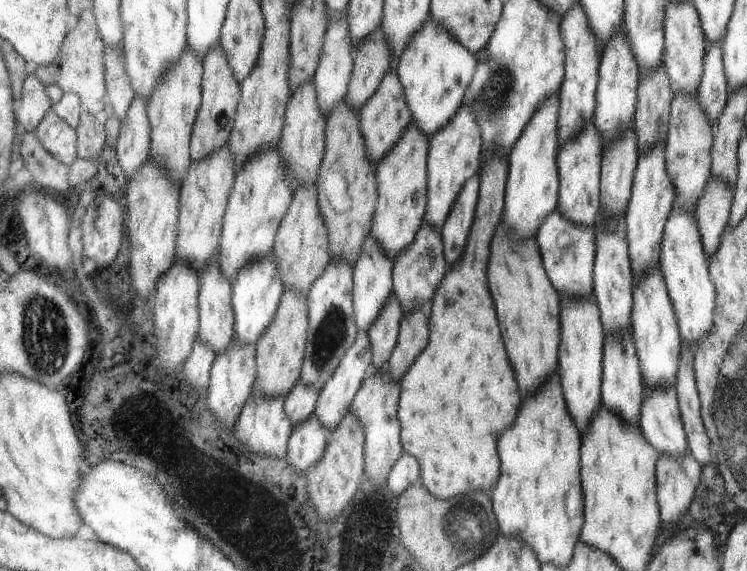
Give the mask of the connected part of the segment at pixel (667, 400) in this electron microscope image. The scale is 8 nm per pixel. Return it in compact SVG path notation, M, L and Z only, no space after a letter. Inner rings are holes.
M675 386L648 388L646 398L648 398L648 402L644 400L644 404L640 406L640 420L638 420L642 435L659 456L664 456L664 454L668 454L670 458L684 456L688 451L687 438L681 421Z

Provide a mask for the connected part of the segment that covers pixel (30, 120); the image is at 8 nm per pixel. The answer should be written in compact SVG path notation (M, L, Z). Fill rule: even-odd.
M28 71L23 82L23 96L20 97L16 109L16 124L24 128L26 133L34 132L51 109L52 101L45 89L46 86L34 76L34 72Z

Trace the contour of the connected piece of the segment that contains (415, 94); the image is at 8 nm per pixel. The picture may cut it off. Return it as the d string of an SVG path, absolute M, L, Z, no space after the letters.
M429 17L428 30L424 30L424 34L420 34L412 46L404 48L396 64L396 72L411 108L411 122L420 132L431 138L450 122L450 118L454 118L463 105L464 93L471 85L477 68L478 58Z

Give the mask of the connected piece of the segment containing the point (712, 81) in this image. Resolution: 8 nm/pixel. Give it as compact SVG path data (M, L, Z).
M716 42L706 47L702 84L697 91L700 106L708 116L708 120L712 120L714 127L726 106L729 92L728 78L723 64L722 42Z

